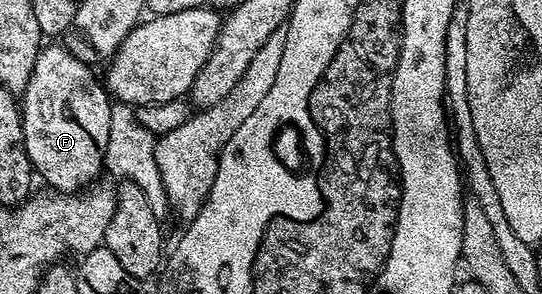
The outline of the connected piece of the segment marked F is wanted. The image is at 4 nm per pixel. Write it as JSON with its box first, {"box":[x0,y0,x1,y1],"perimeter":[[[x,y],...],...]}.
{"box":[21,45,112,193],"perimeter":[[[46,45],[38,52],[32,77],[21,92],[24,145],[30,166],[47,188],[77,193],[103,174],[112,99],[94,71],[65,46]]]}

